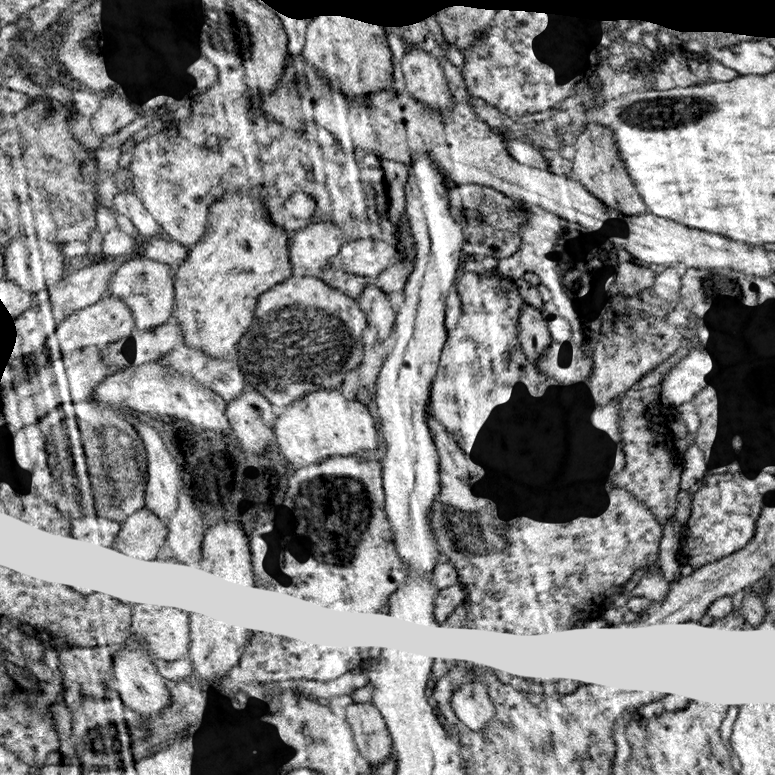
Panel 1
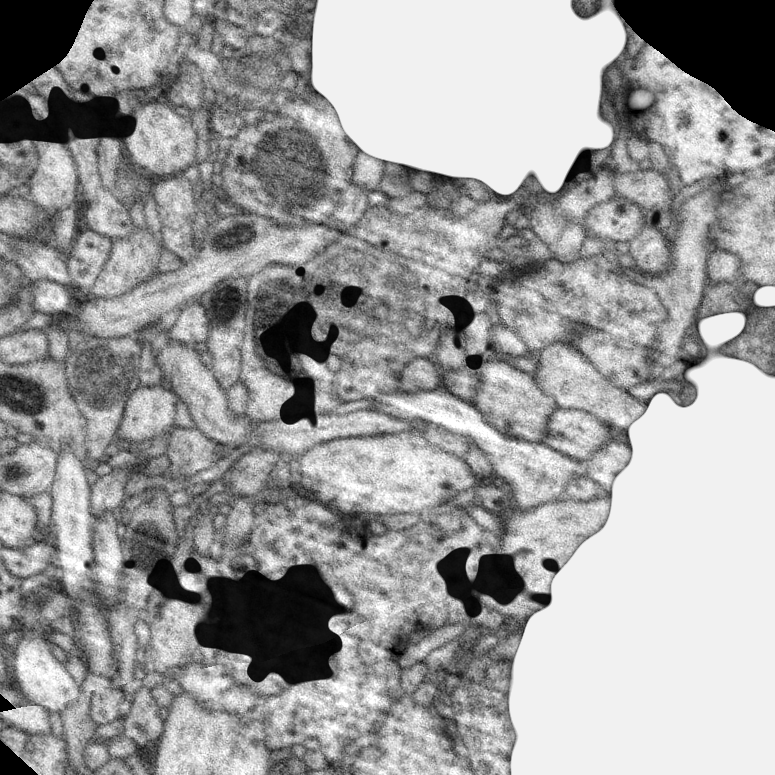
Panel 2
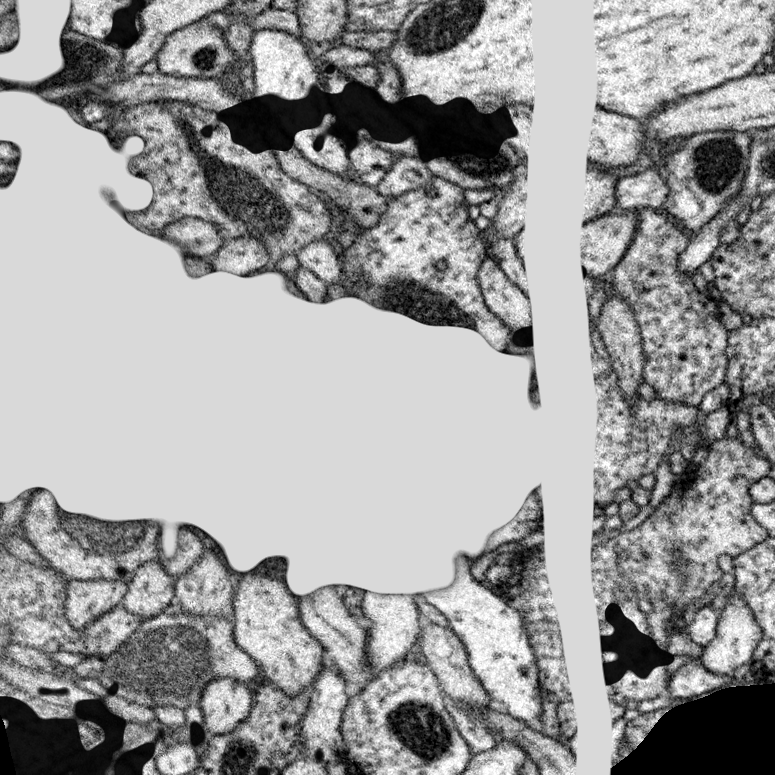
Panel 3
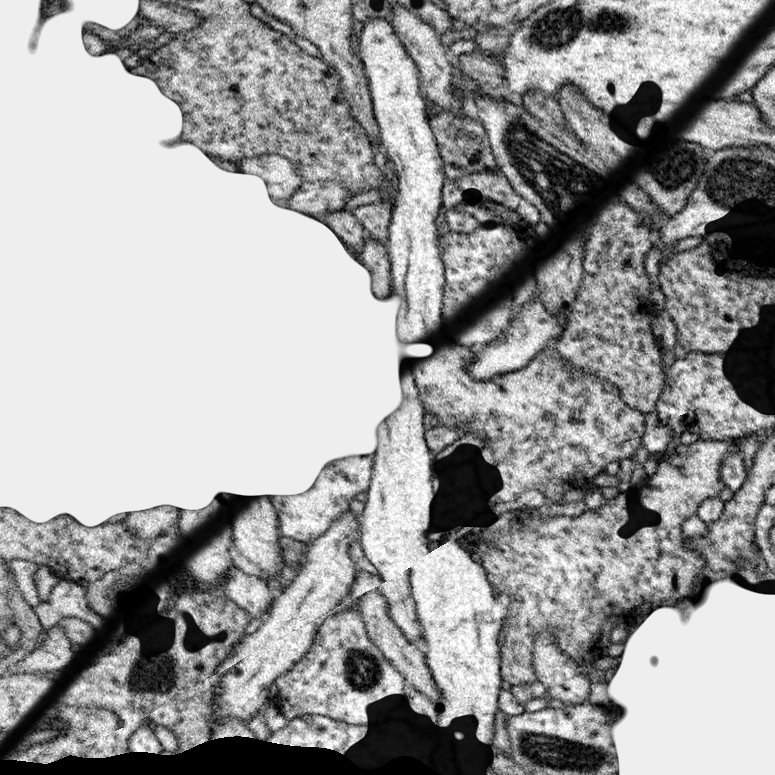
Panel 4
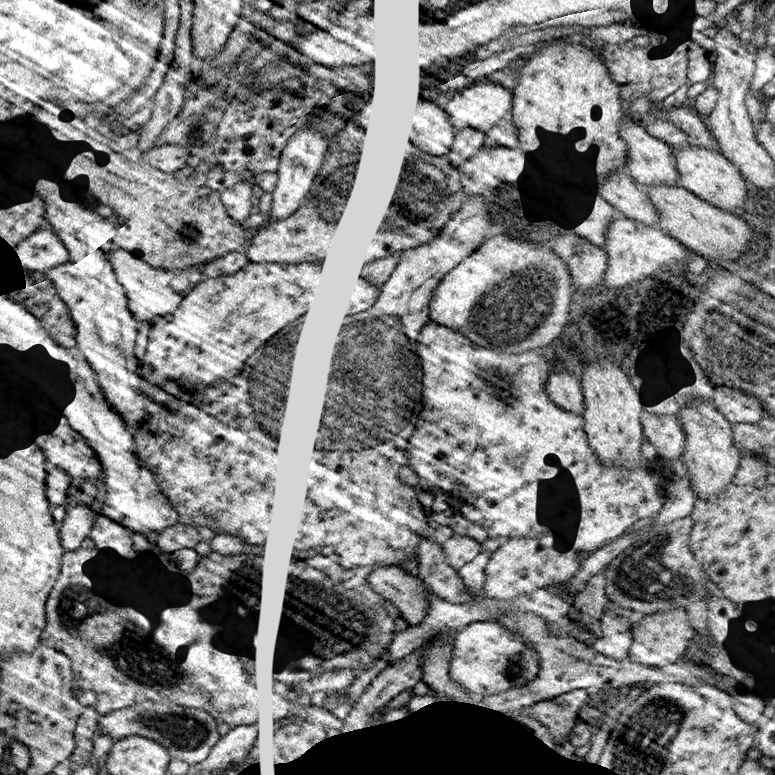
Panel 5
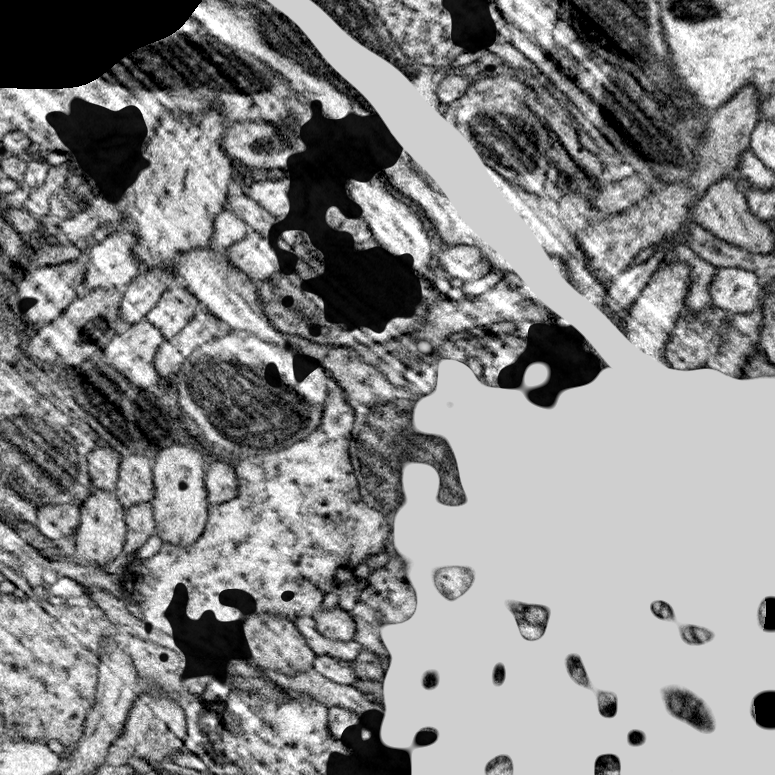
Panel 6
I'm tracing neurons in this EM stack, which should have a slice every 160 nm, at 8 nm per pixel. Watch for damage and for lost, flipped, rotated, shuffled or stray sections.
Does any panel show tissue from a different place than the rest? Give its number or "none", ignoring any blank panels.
2

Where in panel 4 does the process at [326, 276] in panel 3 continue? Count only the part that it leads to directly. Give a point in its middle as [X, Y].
[376, 218]

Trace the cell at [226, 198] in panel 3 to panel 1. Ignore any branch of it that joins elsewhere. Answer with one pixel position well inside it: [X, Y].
[229, 142]

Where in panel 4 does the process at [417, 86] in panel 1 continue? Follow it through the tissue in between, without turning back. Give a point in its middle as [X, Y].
[422, 41]

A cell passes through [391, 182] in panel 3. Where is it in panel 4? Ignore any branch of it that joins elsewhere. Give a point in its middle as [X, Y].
[495, 186]

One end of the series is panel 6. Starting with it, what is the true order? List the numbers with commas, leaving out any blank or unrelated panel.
6, 5, 1, 4, 3

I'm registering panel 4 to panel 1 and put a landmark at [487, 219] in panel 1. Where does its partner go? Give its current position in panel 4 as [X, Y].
[471, 153]

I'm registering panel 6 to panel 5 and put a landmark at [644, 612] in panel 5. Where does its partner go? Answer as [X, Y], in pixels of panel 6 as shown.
[173, 717]

